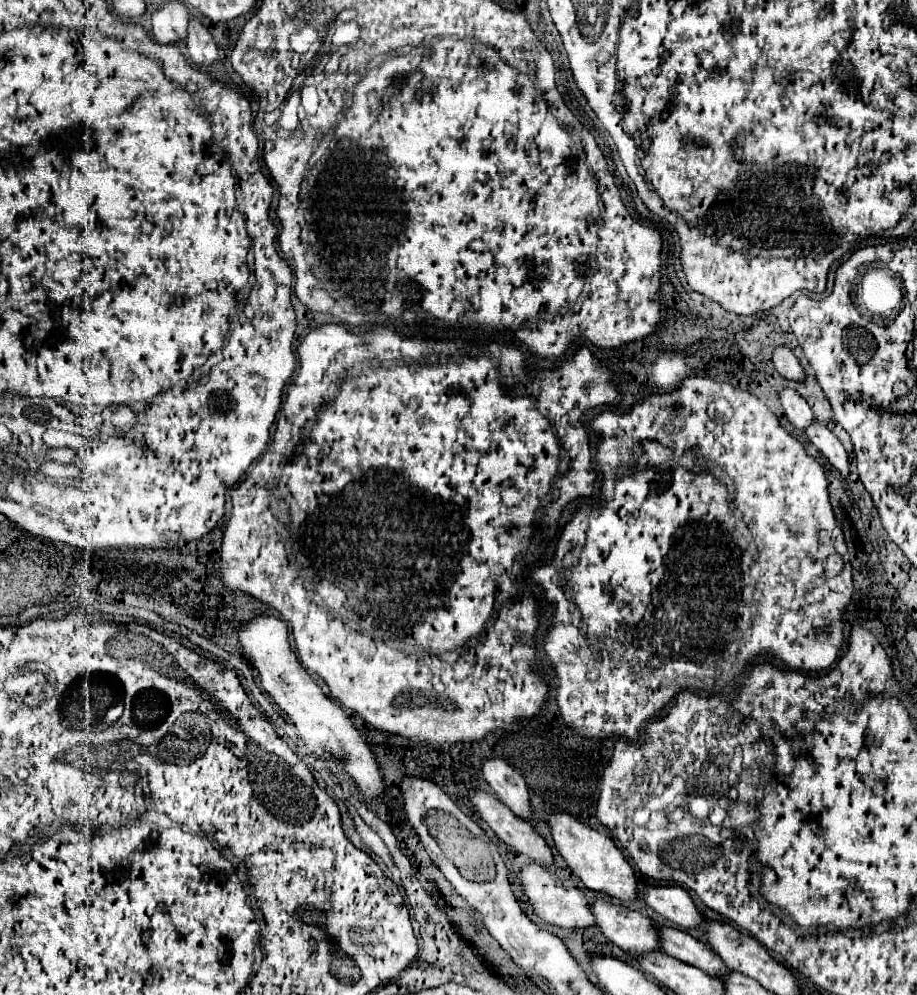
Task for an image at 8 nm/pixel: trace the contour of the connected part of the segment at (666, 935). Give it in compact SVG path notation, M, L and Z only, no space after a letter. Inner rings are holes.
M663 927L661 929L661 949L687 965L699 967L711 977L725 977L731 973L717 953L713 953L707 945L703 945L701 941L697 941L693 935L685 931Z

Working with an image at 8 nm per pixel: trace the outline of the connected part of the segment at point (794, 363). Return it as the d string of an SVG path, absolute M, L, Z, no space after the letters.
M777 347L775 349L773 365L783 379L789 379L789 381L795 381L795 383L803 383L807 379L807 373L805 373L803 365L799 363L799 359L787 347Z

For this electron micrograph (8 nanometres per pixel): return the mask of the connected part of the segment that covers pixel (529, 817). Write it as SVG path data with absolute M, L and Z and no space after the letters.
M487 759L483 761L483 775L501 803L509 805L509 809L523 821L533 821L533 807L529 803L529 789L525 779L503 759Z

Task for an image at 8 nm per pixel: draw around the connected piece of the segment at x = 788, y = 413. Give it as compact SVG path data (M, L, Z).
M783 389L779 399L781 399L781 405L785 409L785 417L789 419L789 423L795 429L807 429L815 421L811 407L807 405L807 401L801 395L797 395L797 391Z

